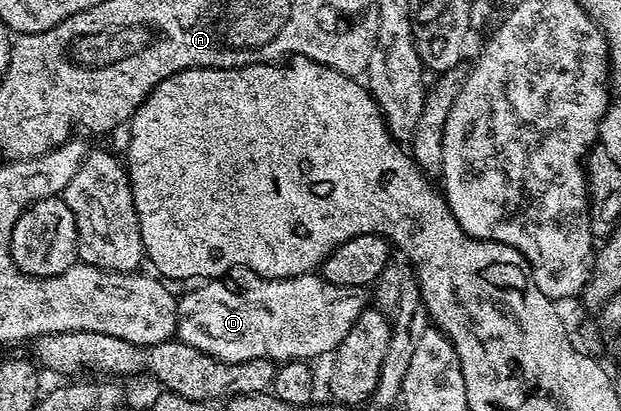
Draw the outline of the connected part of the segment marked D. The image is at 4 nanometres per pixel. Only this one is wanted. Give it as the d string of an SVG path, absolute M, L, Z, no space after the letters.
M319 273L300 274L297 278L266 278L252 280L245 290L231 290L224 280L208 280L196 284L178 302L178 338L198 348L219 362L245 362L255 358L271 358L277 364L293 360L312 360L319 354L331 355L342 344L346 332L362 312L369 309L370 294L365 287L346 288L325 282Z

